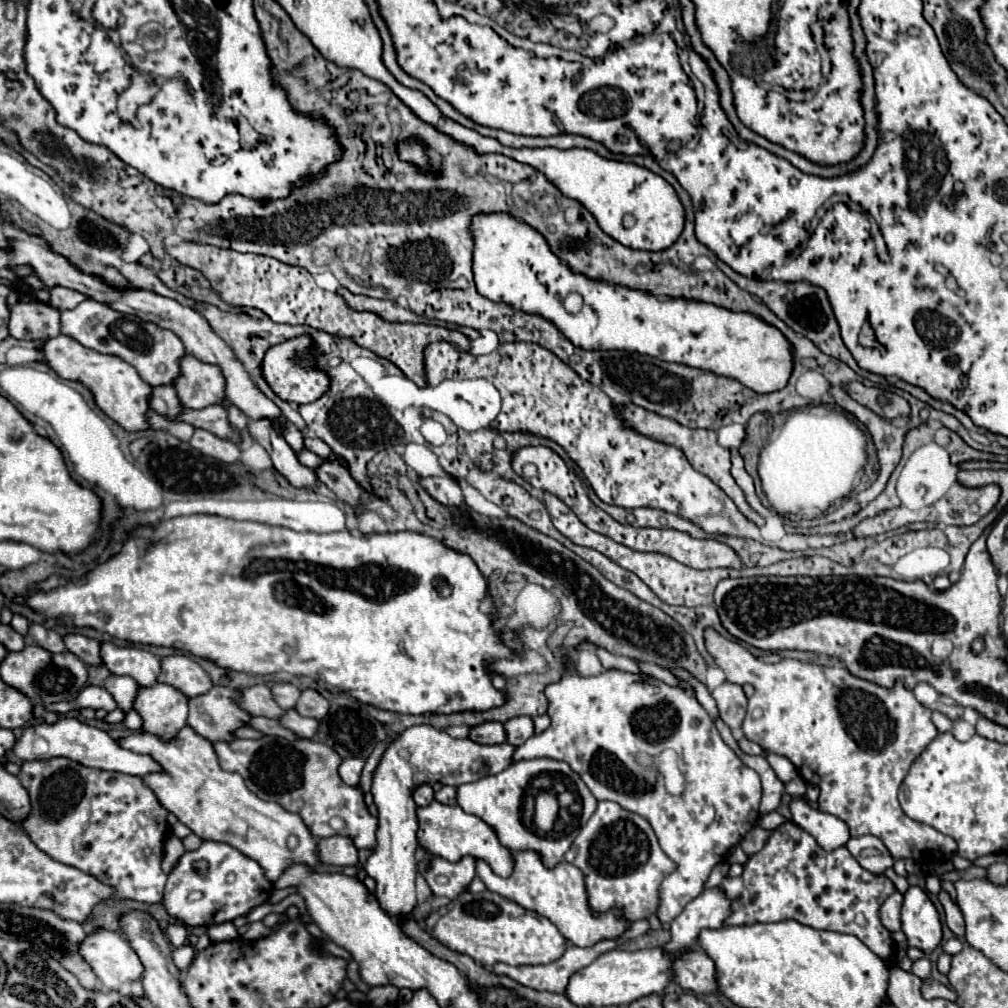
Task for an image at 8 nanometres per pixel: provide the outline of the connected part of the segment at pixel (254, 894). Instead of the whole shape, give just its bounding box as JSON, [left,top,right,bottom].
[164,840,272,926]

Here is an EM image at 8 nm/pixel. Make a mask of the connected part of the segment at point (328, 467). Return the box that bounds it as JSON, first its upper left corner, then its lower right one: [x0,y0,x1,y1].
[314,460,360,508]

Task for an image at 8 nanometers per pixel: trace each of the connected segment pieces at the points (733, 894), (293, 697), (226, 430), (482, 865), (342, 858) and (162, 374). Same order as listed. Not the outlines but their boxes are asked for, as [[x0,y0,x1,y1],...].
[[720,822,896,960],[272,682,300,710],[182,406,240,442],[476,850,630,946],[316,836,358,866],[62,298,186,384]]

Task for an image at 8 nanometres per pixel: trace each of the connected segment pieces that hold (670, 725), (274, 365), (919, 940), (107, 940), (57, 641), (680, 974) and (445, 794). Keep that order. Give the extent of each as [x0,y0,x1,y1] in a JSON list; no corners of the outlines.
[[514,668,762,922],[264,334,330,406],[902,886,942,956],[80,930,142,990],[24,622,66,654],[674,950,718,994],[434,786,456,804]]

